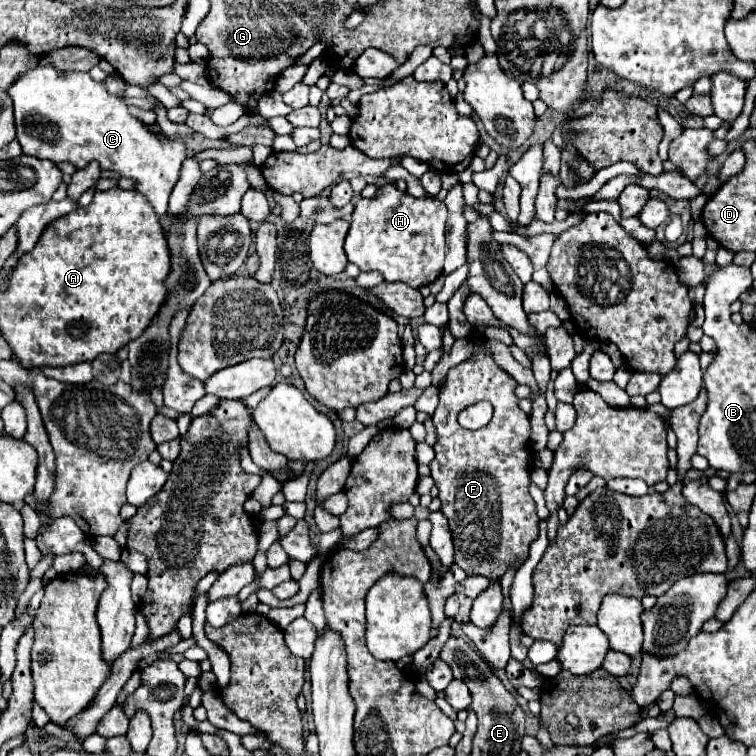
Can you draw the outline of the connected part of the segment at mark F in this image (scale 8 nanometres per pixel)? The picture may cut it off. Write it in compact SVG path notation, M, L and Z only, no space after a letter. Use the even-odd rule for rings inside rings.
M475 337L473 357L451 367L445 383L439 387L439 405L433 413L437 441L433 445L435 459L429 463L431 477L439 487L441 511L449 519L455 543L455 563L467 575L483 575L487 579L499 579L507 567L515 559L527 559L527 547L533 539L537 539L539 517L535 513L535 503L529 495L529 415L519 409L519 397L515 395L515 387L519 385L507 371L503 371L493 355L487 351L487 341L483 337ZM489 401L495 409L493 419L479 431L463 429L457 423L457 415L461 409L477 403Z

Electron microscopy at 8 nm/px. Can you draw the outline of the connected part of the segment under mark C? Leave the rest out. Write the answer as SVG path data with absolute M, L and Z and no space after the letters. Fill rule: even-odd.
M37 65L35 69L29 69L21 77L17 77L7 87L7 95L11 97L15 107L17 141L21 143L25 155L49 159L55 163L69 161L77 169L85 167L89 161L97 161L101 169L129 173L137 181L137 191L149 199L155 213L163 215L167 211L173 183L177 183L177 175L185 159L185 145L173 139L157 139L139 119L129 115L127 105L119 97L107 93L103 83L93 81L89 73L57 71L53 65Z

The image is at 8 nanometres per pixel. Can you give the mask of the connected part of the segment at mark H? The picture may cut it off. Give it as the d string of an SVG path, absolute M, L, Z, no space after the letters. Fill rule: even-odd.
M393 183L379 187L377 195L371 199L359 199L353 211L351 229L345 239L345 253L349 263L355 263L361 271L377 269L383 273L385 281L403 281L411 287L423 287L433 283L443 273L445 257L445 203L439 199L415 199L409 193L397 191Z

